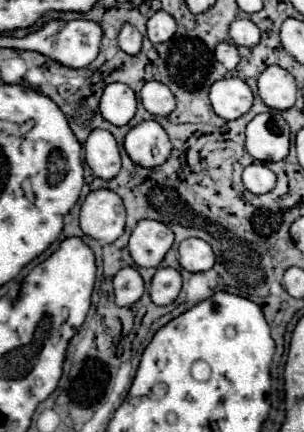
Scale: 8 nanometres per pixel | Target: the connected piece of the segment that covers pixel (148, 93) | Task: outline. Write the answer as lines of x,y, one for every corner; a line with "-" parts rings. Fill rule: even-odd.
149,81
141,89
143,107
153,115
169,115
175,109
175,97
171,89
159,81

